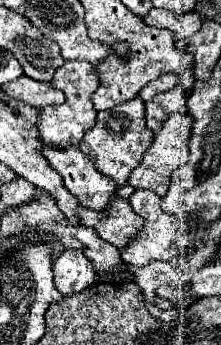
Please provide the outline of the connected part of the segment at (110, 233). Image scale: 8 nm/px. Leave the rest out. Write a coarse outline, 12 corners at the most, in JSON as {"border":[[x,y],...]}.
{"border":[[114,197],[102,213],[78,205],[84,227],[118,249],[142,229],[128,199]]}

